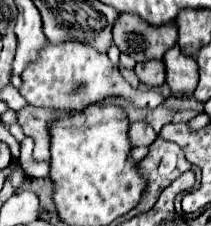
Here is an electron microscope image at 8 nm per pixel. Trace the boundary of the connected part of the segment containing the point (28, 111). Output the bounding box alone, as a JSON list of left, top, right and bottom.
[16,105,58,161]

